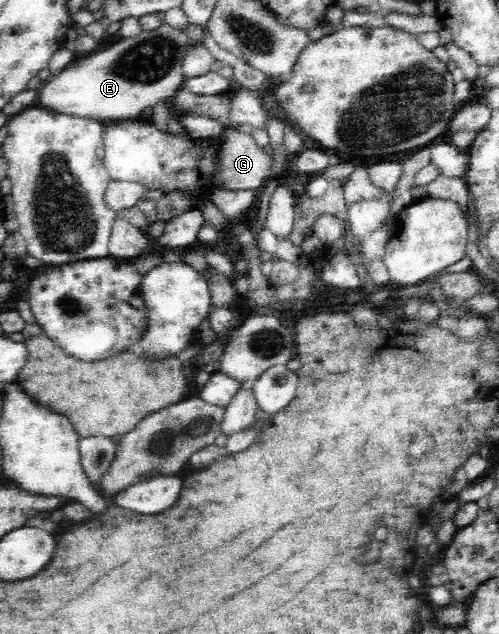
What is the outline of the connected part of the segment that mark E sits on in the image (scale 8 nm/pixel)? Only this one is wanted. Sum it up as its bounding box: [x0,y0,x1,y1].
[38,21,206,123]

